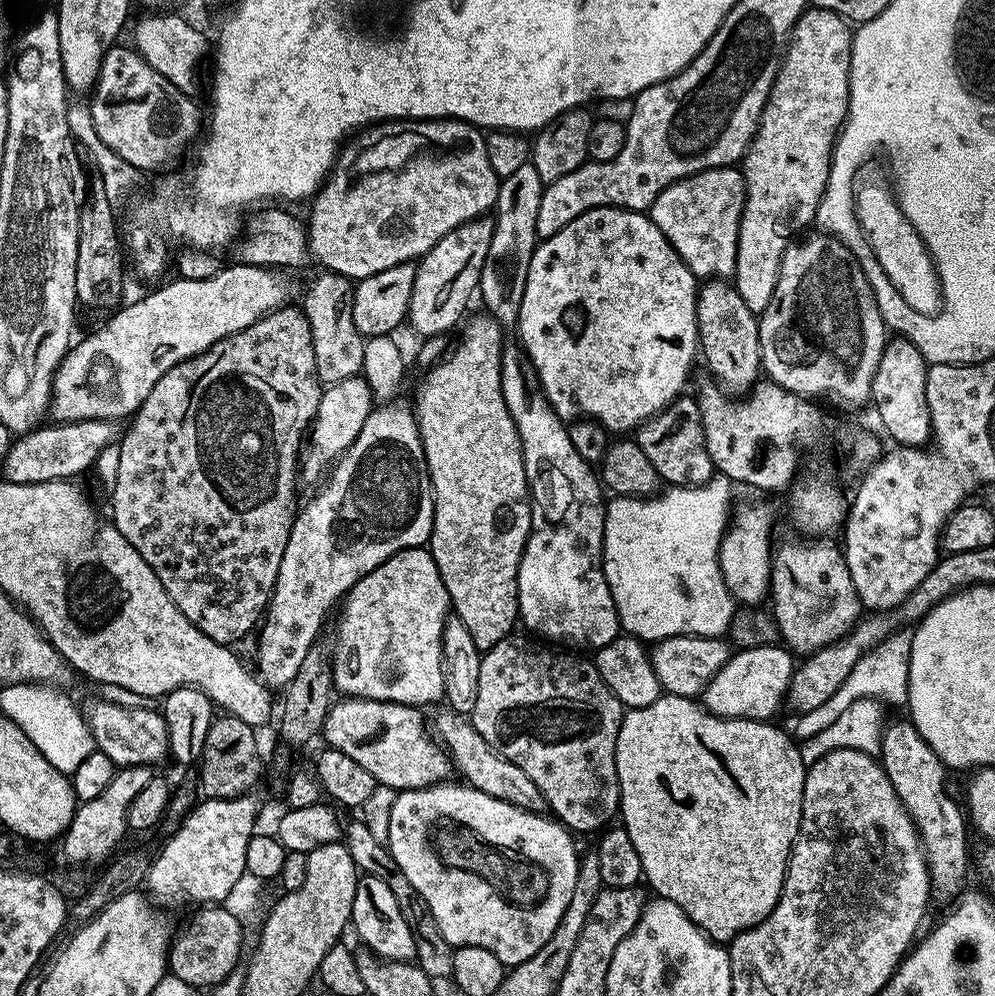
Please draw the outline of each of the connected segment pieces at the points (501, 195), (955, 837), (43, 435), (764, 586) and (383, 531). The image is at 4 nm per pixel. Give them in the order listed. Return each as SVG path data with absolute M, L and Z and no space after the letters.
M529 162L516 173L503 177L494 209L494 234L490 238L490 250L480 271L478 296L484 299L487 315L493 316L505 329L517 327L522 306L522 294L526 290L526 274L530 258L534 254L538 237L538 206L542 206L542 194L546 185L538 178L538 170Z
M903 719L897 724L889 723L885 727L878 756L902 806L910 814L916 829L920 831L924 854L928 858L928 873L932 883L933 897L937 901L940 899L952 902L966 888L964 879L968 876L968 832L970 833L970 828L966 823L966 816L961 805L959 808L948 793L949 773L938 758L938 754L930 750L926 738L918 734L911 719Z
M75 420L69 424L52 422L47 426L34 428L32 431L20 434L9 443L8 453L2 461L3 479L12 484L37 484L38 482L50 482L51 480L72 480L79 472L84 472L95 465L98 454L104 448L109 447L117 439L117 425L111 420Z
M744 508L740 513L731 517L730 523L724 530L724 540L720 543L720 569L722 578L730 590L733 601L744 606L760 606L765 603L772 583L772 516L764 508Z
M388 402L383 406L373 407L372 413L366 418L366 426L362 426L358 438L354 438L352 445L332 465L326 479L319 485L319 488L321 487L320 493L304 509L301 507L295 513L292 529L290 530L290 538L286 542L286 550L282 554L282 566L278 566L278 578L272 591L272 599L268 602L266 615L258 628L258 633L260 632L260 645L256 648L257 669L255 668L255 671L258 673L259 679L269 689L283 690L294 678L294 674L298 674L298 666L302 666L302 658L306 658L306 650L310 650L310 646L317 643L319 636L316 635L319 634L320 626L324 622L324 614L331 608L332 603L336 599L337 603L363 576L370 574L370 570L374 570L379 564L386 562L394 554L398 554L407 548L423 548L432 539L432 519L434 518L432 483L428 477L428 463L424 460L424 448L420 444L420 431L416 425L413 409L411 407L403 408L402 405L396 403Z

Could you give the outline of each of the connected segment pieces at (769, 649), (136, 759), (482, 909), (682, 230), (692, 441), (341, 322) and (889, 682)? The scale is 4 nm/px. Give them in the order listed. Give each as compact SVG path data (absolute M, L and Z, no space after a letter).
M780 644L733 651L726 666L722 666L722 670L718 670L718 674L714 674L714 678L710 678L704 688L702 703L709 712L724 716L727 720L743 718L771 721L772 715L780 707L785 707L793 667L793 653Z
M107 698L88 700L82 704L84 721L92 735L95 751L106 754L110 762L122 768L133 768L135 764L156 766L163 756L169 755L168 727L163 715L155 707L134 708L131 704L117 704Z
M467 782L452 783L397 791L389 812L387 848L425 899L442 938L453 949L482 946L505 966L521 964L550 942L550 934L558 930L558 922L570 906L580 865L573 833L551 815L527 812L502 798L490 798Z
M739 167L707 168L666 186L654 198L650 215L654 226L662 230L693 274L698 278L728 278L736 271L738 230L745 199L744 173Z
M681 394L671 400L657 416L645 420L635 429L634 439L642 446L642 454L650 458L650 466L658 470L665 485L677 488L693 488L710 482L714 475L712 460L706 448L706 434L702 430L702 414L695 395Z
M324 270L319 274L321 276L304 296L302 311L310 322L316 376L325 385L330 385L363 373L365 337L360 335L352 321L353 281L347 276L339 276L337 272Z
M897 630L891 632L888 637L878 646L874 646L850 670L846 682L830 694L830 699L823 706L818 706L809 712L799 713L794 736L797 741L803 742L814 738L814 734L822 734L826 726L832 725L850 706L859 700L878 700L885 705L900 704L907 705L908 702L908 655L912 649L912 632L908 630Z

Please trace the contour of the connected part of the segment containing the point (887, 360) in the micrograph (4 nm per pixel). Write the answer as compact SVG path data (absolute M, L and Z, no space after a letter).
M903 338L889 339L884 345L882 362L874 374L871 407L876 407L876 416L888 436L897 445L905 448L919 448L933 439L932 419L926 402L926 374L930 365L922 358L918 346Z

